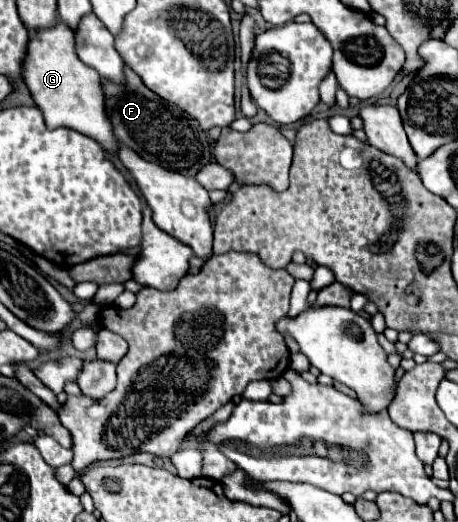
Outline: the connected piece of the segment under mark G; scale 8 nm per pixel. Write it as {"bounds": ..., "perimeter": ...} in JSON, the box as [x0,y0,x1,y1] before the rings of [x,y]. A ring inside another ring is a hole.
{"bounds":[22,20,118,152],"perimeter":[[[58,20],[52,28],[30,32],[30,44],[26,48],[26,68],[22,68],[22,80],[30,88],[36,106],[42,110],[48,128],[70,126],[94,138],[106,150],[118,152],[118,142],[114,138],[102,102],[100,74],[94,72],[94,68],[82,64],[82,60],[78,60],[74,48],[74,32],[66,22]]]}

